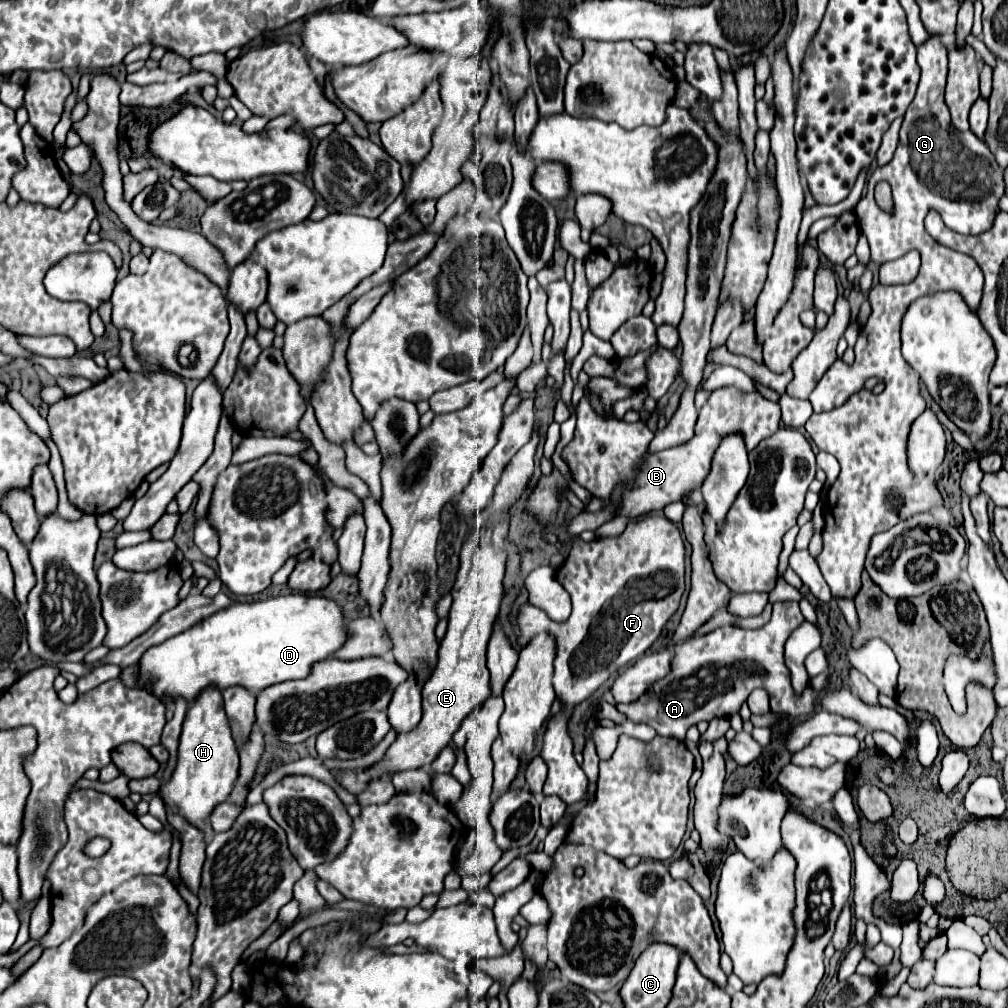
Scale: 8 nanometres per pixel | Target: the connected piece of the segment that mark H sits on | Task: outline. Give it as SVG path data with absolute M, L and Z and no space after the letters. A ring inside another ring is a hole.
M205 688L205 692L201 692L201 696L197 696L197 700L187 710L177 750L177 764L171 778L161 784L159 796L163 798L165 808L175 810L183 820L207 836L213 832L209 824L213 808L229 798L237 776L239 754L223 710L223 696L217 688Z

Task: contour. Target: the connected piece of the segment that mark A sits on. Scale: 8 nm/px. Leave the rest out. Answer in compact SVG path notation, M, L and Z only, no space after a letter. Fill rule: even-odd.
M775 602L773 604L773 616L771 620L757 630L743 630L733 626L721 626L705 636L697 636L693 640L687 640L683 644L675 646L675 656L671 664L671 672L657 680L633 704L615 704L615 708L627 716L627 720L643 722L657 730L659 736L669 736L677 740L685 740L685 732L689 726L701 722L701 720L713 720L731 716L733 712L739 712L741 704L747 700L751 690L763 688L769 692L771 710L779 714L787 714L791 718L801 718L813 712L815 706L815 694L811 688L805 688L801 696L795 696L791 682L789 682L789 670L783 662L783 644L793 632L805 620L799 610L799 602ZM737 664L747 664L745 676L733 678L731 686L723 692L717 692L711 682L697 680L697 672L703 668L737 668Z

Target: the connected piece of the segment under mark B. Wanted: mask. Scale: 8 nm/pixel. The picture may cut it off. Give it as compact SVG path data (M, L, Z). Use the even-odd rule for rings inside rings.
M589 378L587 394L577 404L577 426L573 440L561 450L561 458L567 462L573 480L581 484L593 498L599 498L603 502L603 508L611 504L613 490L621 486L623 504L619 506L615 516L625 518L627 522L633 522L637 516L663 510L669 502L677 502L685 494L699 488L705 476L709 474L713 452L723 436L731 432L741 432L747 438L747 450L751 452L763 438L775 434L781 422L781 410L777 402L767 400L759 392L747 393L727 386L713 390L709 400L701 408L693 440L679 448L647 454L654 433L641 422L627 424L625 420L617 420L611 412L613 404L623 398L629 398L631 392L631 388L617 384L617 380L613 378ZM593 396L597 396L603 404L605 416L595 412L591 400ZM599 446L605 446L605 452L599 452Z

